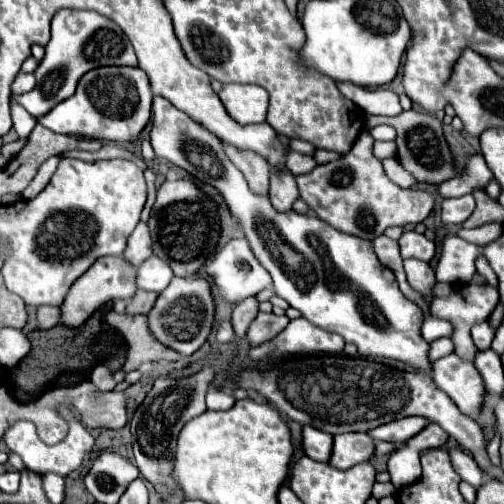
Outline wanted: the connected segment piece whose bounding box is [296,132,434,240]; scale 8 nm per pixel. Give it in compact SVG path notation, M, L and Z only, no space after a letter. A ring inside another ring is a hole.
M360 132L352 150L336 162L316 166L308 174L296 176L300 198L310 210L336 230L358 238L374 240L388 226L406 226L422 222L434 208L434 196L426 190L400 188L384 174L382 162L372 154L374 138Z

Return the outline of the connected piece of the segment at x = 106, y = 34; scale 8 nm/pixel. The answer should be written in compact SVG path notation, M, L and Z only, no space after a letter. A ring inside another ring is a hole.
M58 10L52 18L52 38L46 44L46 56L36 68L38 86L26 94L16 96L16 102L24 106L34 118L50 112L58 102L70 98L78 80L94 68L106 64L138 66L134 48L126 34L110 18L96 14L94 10Z

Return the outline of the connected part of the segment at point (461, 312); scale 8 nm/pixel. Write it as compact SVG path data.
M462 284L454 290L456 292L448 298L434 298L429 309L434 316L446 318L454 324L452 342L456 344L456 354L464 360L472 360L476 346L470 340L470 328L492 314L498 304L498 290L474 284Z

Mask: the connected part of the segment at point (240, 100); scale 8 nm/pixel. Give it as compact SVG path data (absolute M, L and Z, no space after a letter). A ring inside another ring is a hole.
M224 84L220 100L238 124L258 124L266 120L268 92L256 84Z

